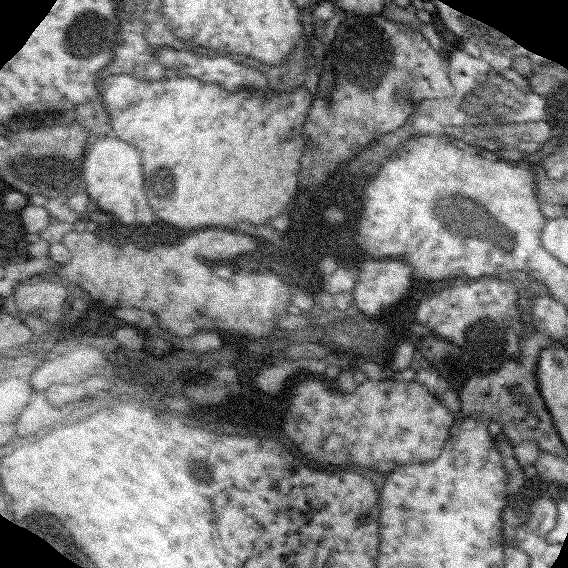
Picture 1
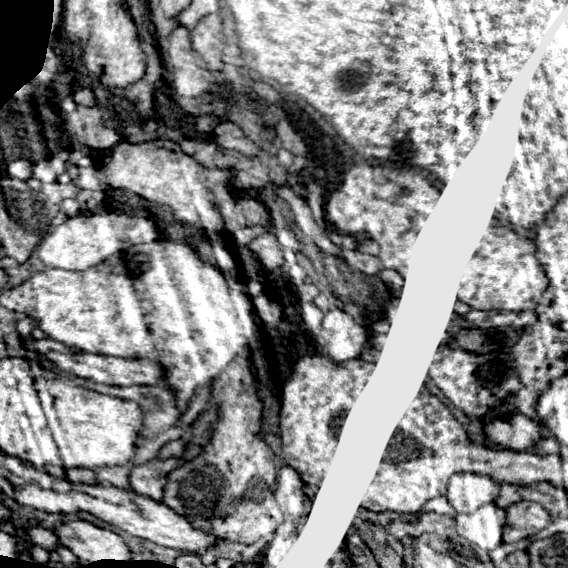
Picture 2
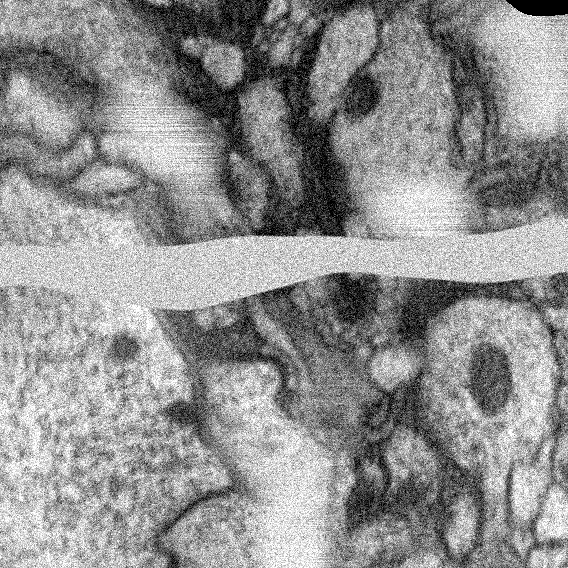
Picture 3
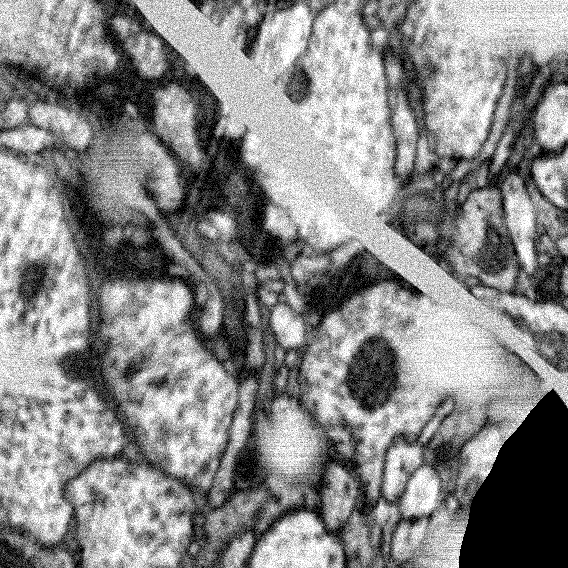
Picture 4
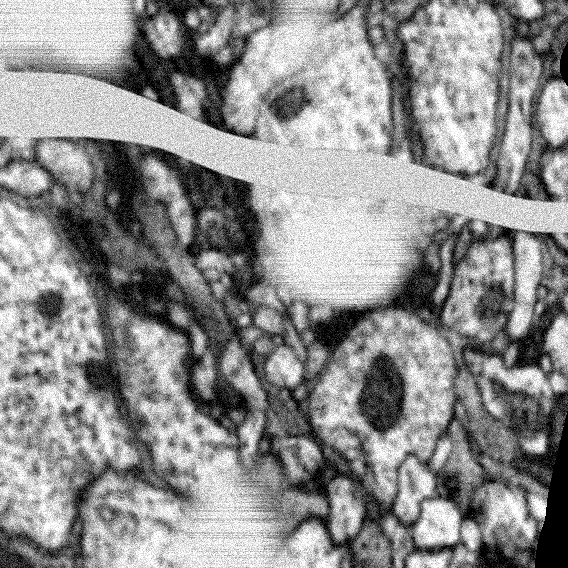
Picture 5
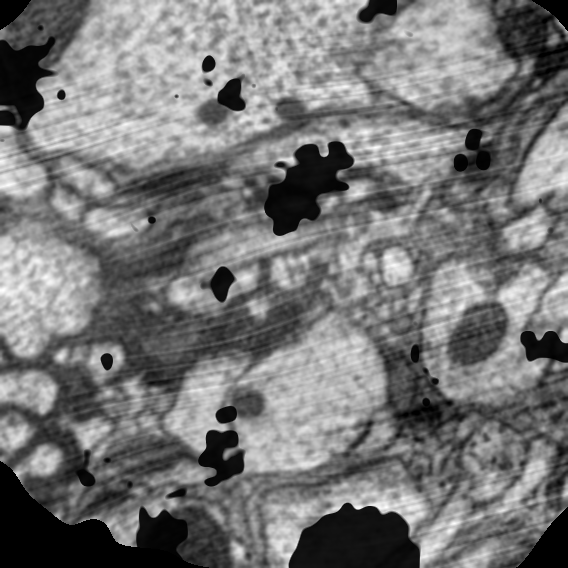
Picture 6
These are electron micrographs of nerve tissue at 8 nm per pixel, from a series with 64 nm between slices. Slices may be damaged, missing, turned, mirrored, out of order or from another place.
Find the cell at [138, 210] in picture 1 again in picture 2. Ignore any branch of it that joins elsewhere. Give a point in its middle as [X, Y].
[85, 241]

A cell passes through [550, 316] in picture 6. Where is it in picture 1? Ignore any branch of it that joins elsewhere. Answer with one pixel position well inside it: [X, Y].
[562, 235]

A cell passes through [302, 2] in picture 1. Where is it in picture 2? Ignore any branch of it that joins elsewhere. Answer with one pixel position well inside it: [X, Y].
[81, 476]

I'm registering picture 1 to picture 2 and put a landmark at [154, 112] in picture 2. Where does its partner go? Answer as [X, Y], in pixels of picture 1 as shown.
[74, 316]

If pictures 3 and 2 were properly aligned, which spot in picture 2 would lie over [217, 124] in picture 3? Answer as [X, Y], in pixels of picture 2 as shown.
[154, 129]

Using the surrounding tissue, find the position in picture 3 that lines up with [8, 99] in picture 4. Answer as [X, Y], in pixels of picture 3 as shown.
[75, 129]

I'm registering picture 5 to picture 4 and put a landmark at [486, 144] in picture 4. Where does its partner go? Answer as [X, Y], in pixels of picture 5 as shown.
[493, 151]

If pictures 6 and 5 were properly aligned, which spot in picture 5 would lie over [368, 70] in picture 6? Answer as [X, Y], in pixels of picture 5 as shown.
[113, 483]

